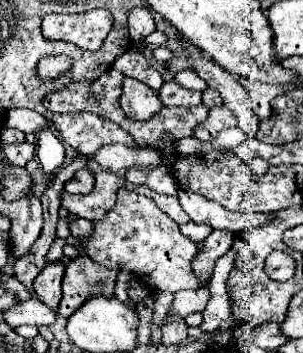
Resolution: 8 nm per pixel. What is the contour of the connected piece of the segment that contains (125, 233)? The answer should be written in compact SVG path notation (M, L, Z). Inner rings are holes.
M133 190L117 192L115 208L107 214L107 218L95 222L93 234L87 238L87 254L95 262L105 268L121 266L123 270L133 270L141 278L149 276L149 280L145 280L149 286L169 292L201 286L191 272L191 260L197 250L199 246L179 232L179 226L157 208L153 198L141 196Z

